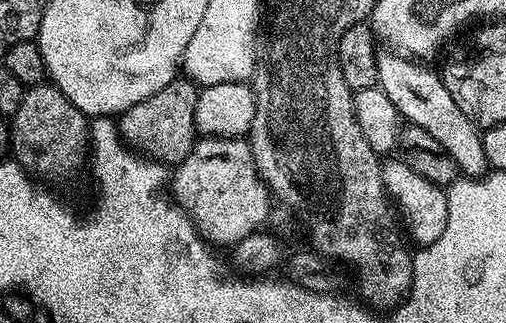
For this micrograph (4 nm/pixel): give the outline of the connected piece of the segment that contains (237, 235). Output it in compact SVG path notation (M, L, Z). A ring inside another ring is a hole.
M208 137L196 140L191 153L180 161L173 173L173 191L179 195L178 202L190 213L196 228L210 242L220 241L223 245L234 246L258 230L263 220L271 213L273 194L268 189L255 166L250 144L241 137Z

